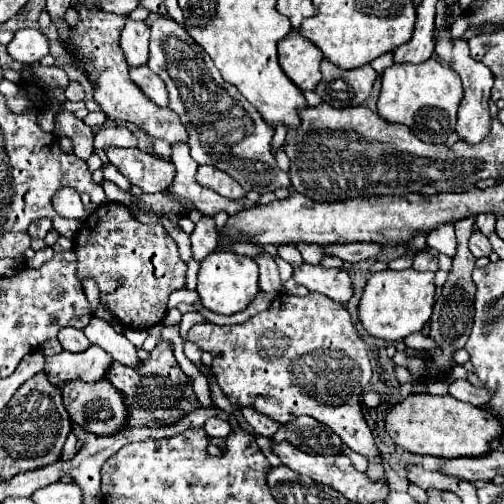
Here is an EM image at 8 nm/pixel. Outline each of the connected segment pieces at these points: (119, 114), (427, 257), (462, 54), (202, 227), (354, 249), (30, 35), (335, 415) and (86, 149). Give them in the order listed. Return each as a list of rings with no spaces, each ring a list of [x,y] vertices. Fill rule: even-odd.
[[[76,3],[74,9],[80,13],[80,21],[70,29],[70,35],[66,39],[66,49],[74,55],[72,61],[74,67],[82,71],[88,77],[88,81],[94,85],[94,101],[100,105],[106,117],[112,121],[134,123],[150,137],[164,139],[170,145],[188,143],[186,127],[182,127],[178,115],[174,115],[174,111],[170,109],[162,109],[150,103],[150,99],[142,95],[142,89],[128,75],[130,65],[126,63],[126,57],[118,45],[126,17],[98,11],[98,7],[82,7],[82,3]]]
[[[420,251],[416,257],[414,257],[414,263],[412,267],[416,271],[438,271],[438,259],[434,255],[430,255],[428,251]]]
[[[448,29],[440,33],[440,39],[436,43],[436,55],[446,61],[462,79],[462,85],[464,85],[464,99],[460,103],[460,109],[458,109],[458,125],[456,125],[456,133],[462,141],[474,145],[474,143],[480,143],[488,133],[490,133],[490,113],[488,113],[488,99],[490,99],[490,89],[492,89],[492,73],[486,65],[478,63],[472,59],[470,51],[468,51],[468,43],[462,41],[462,39],[456,39],[452,41],[450,39],[450,33]]]
[[[202,215],[202,219],[196,223],[196,229],[190,235],[192,239],[192,255],[196,261],[202,261],[206,255],[216,251],[218,243],[218,229],[212,217]]]
[[[344,243],[344,245],[324,245],[324,255],[338,257],[346,263],[358,263],[366,259],[374,259],[380,255],[382,245],[376,243]]]
[[[20,29],[8,43],[8,55],[20,63],[36,63],[48,55],[48,41],[38,29]]]
[[[278,293],[266,311],[250,317],[248,321],[230,327],[196,323],[190,327],[186,339],[212,353],[214,359],[210,367],[218,379],[220,389],[232,403],[238,401],[238,405],[254,407],[258,413],[268,415],[278,423],[288,423],[294,417],[310,415],[322,425],[328,425],[332,431],[336,431],[344,445],[358,451],[368,461],[380,457],[360,407],[360,397],[372,377],[372,367],[366,345],[342,303],[336,303],[318,293],[308,293],[306,297]]]
[[[62,109],[56,117],[54,117],[54,135],[62,135],[62,137],[70,137],[74,143],[74,155],[82,161],[86,161],[92,155],[92,141],[94,135],[90,131],[90,127],[78,119],[72,111]]]

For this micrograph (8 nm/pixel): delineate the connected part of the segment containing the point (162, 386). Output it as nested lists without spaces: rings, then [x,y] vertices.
[[[148,359],[138,367],[122,367],[122,363],[112,363],[106,371],[106,379],[124,395],[124,403],[128,409],[126,427],[160,427],[178,423],[182,415],[202,407],[194,395],[192,379],[178,369],[174,359]]]

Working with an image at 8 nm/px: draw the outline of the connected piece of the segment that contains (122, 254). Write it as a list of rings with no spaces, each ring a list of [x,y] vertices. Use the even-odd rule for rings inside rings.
[[[104,203],[88,215],[74,239],[74,253],[78,255],[78,277],[92,277],[98,283],[100,299],[114,317],[130,329],[150,329],[158,325],[166,315],[170,293],[186,287],[186,263],[180,259],[178,247],[162,223],[144,225],[134,219],[128,207],[118,203]]]

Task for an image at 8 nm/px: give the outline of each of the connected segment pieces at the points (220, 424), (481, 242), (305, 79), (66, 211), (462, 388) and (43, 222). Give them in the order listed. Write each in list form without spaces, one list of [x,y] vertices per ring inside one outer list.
[[[212,417],[204,423],[204,429],[210,437],[216,437],[216,439],[224,439],[230,435],[230,423],[220,419],[220,417]]]
[[[480,231],[472,233],[472,237],[470,237],[470,241],[468,241],[468,247],[470,247],[470,251],[472,251],[476,257],[488,257],[488,255],[492,253],[492,245],[490,245],[488,237],[482,235]]]
[[[298,31],[288,33],[278,43],[278,63],[282,71],[294,81],[294,85],[302,91],[314,89],[316,83],[322,79],[320,61],[324,59],[322,51],[302,37]]]
[[[62,187],[60,191],[56,191],[54,199],[52,199],[52,205],[54,205],[54,209],[60,217],[84,221],[86,215],[88,215],[82,201],[80,201],[80,193],[74,191],[72,187]]]
[[[456,381],[450,385],[450,395],[456,397],[456,399],[462,399],[462,401],[468,401],[468,403],[474,403],[474,405],[486,405],[492,397],[492,391],[490,389],[484,389],[484,387],[476,387],[468,381]]]
[[[42,217],[42,219],[36,219],[36,221],[30,223],[28,235],[30,235],[30,237],[40,237],[40,239],[44,239],[50,229],[52,229],[52,221],[46,219],[46,217]]]

